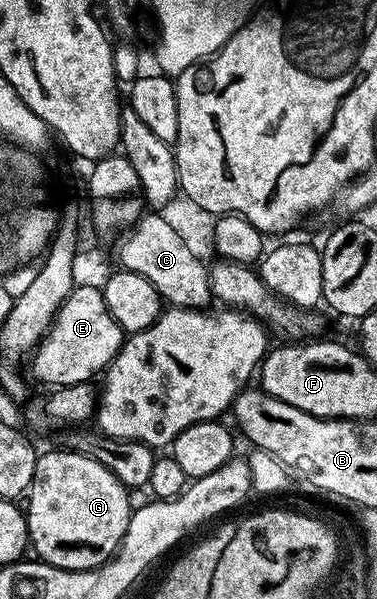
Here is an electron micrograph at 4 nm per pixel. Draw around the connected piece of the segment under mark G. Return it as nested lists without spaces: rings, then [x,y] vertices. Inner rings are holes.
[[[67,448],[67,450],[51,450],[48,454],[40,453],[36,460],[36,471],[33,472],[33,478],[29,489],[25,494],[25,517],[27,520],[27,537],[29,539],[29,546],[32,551],[36,550],[38,561],[47,562],[51,566],[56,566],[62,570],[85,570],[93,571],[98,566],[102,566],[105,562],[110,562],[115,551],[123,542],[125,532],[129,528],[129,520],[133,513],[130,506],[130,496],[128,487],[124,486],[122,482],[117,480],[117,476],[109,468],[105,468],[97,460],[93,460],[87,454],[78,454],[74,448]]]

